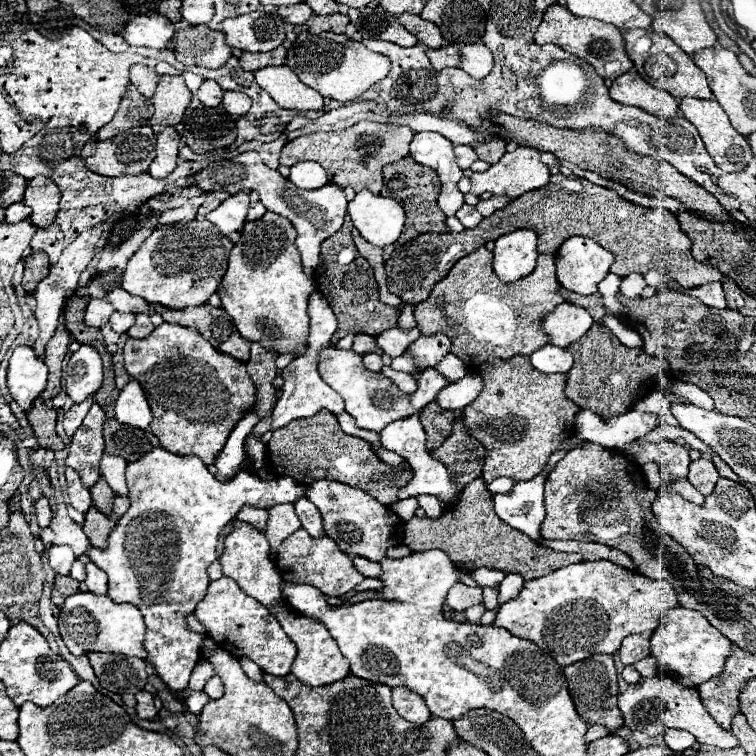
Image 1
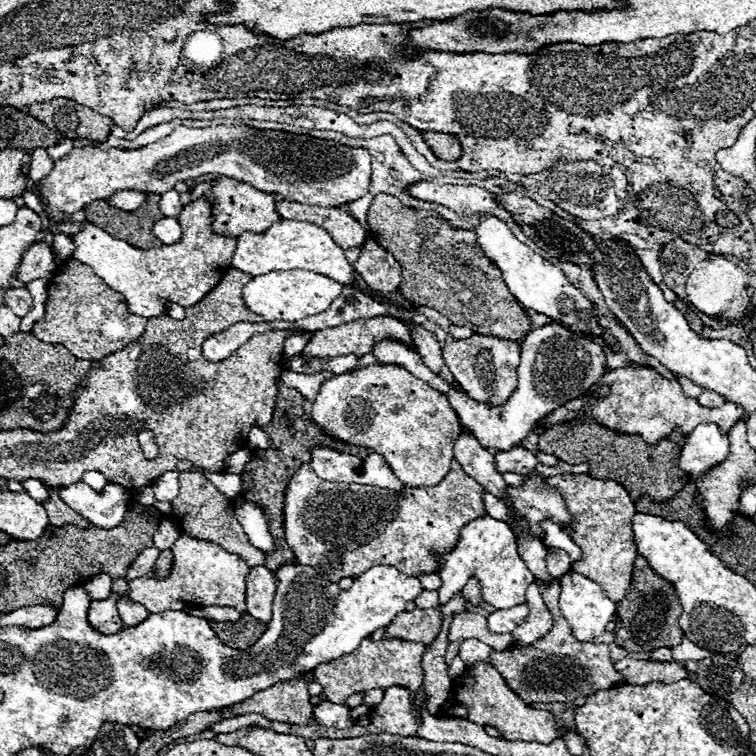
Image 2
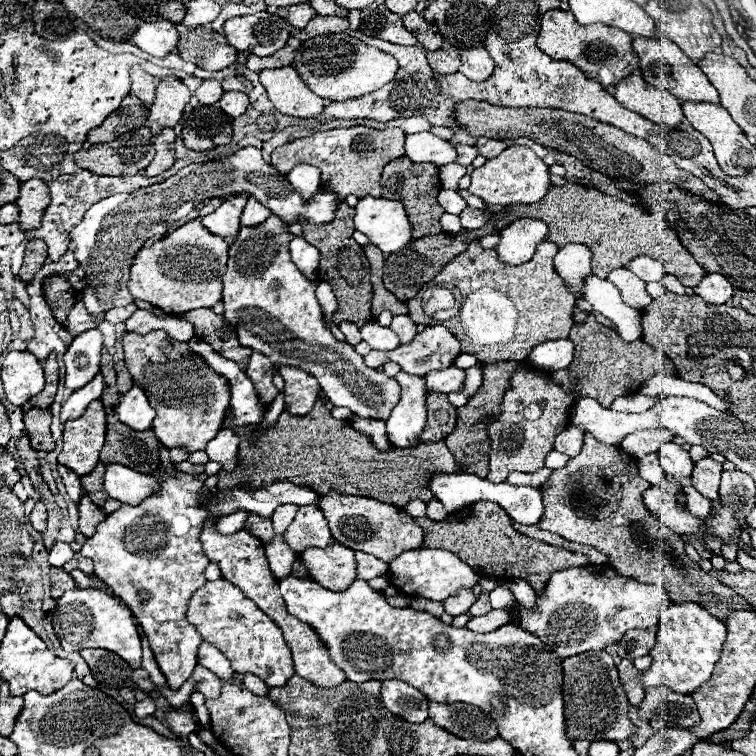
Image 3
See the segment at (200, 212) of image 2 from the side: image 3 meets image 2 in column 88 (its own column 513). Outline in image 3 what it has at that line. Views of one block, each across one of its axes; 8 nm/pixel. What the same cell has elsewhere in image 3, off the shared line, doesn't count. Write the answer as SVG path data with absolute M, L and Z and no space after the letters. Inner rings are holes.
M522 218L512 222L500 232L500 244L496 246L498 258L506 266L520 266L532 260L536 246L548 234L548 226L542 220Z

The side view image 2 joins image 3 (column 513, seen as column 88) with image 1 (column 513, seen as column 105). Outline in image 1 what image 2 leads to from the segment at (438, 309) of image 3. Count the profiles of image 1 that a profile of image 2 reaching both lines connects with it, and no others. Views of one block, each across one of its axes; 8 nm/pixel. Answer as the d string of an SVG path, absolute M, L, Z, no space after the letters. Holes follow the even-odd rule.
M480 246L476 252L460 258L444 280L436 282L436 286L430 292L430 298L414 306L414 316L422 334L448 334L452 340L452 354L466 360L466 364L482 364L488 358L510 360L518 354L532 354L536 348L544 346L548 336L542 330L542 322L562 302L564 300L560 296L560 284L556 280L556 266L552 254L540 254L536 270L530 276L512 284L504 284L492 270L492 252L486 250L486 246Z

